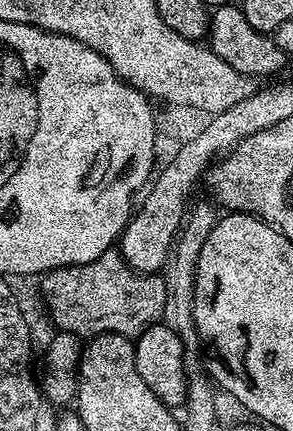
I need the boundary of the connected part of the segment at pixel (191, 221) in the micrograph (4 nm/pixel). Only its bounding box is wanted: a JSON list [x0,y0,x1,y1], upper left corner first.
[162,200,218,350]

